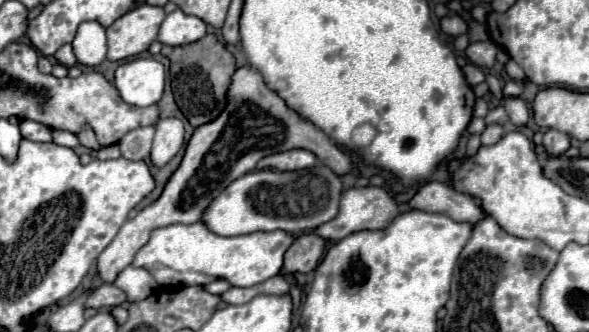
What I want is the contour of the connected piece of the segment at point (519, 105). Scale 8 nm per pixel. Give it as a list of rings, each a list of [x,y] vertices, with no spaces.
[[[504,98],[504,108],[516,126],[524,126],[528,122],[528,106],[522,98]]]

